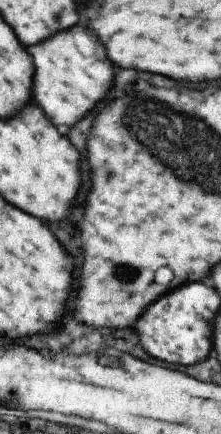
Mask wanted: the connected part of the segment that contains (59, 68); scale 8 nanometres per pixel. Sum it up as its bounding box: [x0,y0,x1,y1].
[28,26,114,126]

